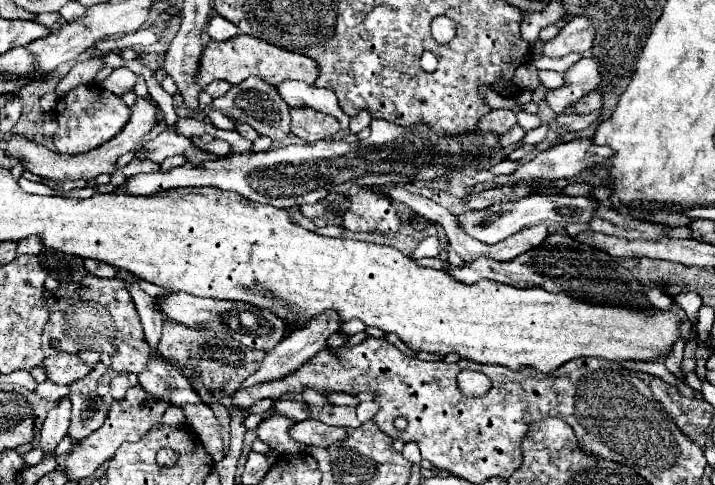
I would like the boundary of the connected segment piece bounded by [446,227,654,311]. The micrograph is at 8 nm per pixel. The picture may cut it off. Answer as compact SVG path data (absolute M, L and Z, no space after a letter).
M562 227L552 231L542 245L518 255L512 261L494 261L494 259L476 259L466 263L462 269L448 267L448 273L464 283L476 283L478 279L490 279L498 283L506 283L512 287L542 287L550 293L566 293L572 299L590 303L590 305L612 305L612 307L628 307L636 311L654 309L650 299L646 297L642 285L632 277L632 273L620 265L608 253L578 243L570 237Z

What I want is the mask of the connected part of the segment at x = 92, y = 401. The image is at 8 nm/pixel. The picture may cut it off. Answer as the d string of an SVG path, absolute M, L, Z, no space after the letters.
M96 365L92 375L86 375L70 389L72 421L70 421L68 435L72 437L72 443L88 437L104 423L104 403L96 393L96 383L104 373L108 373L108 367Z

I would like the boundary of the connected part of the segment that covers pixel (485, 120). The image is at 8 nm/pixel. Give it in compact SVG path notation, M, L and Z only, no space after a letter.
M490 111L478 121L478 131L480 133L494 133L494 135L504 135L508 129L516 125L516 113L514 111Z

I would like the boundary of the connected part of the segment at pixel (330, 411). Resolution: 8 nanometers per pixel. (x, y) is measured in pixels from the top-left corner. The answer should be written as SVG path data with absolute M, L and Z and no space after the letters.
M304 403L304 407L310 413L310 419L322 421L326 425L340 425L340 427L358 427L360 421L356 419L356 407L348 405L322 405L322 407L310 407Z

